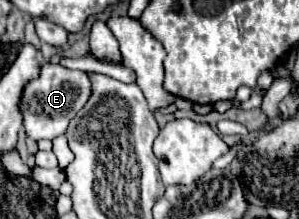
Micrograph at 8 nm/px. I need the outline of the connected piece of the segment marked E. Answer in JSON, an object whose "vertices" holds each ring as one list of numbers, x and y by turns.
{"vertices":[[44,63,40,67,40,75,28,81,20,95,20,113,24,119,26,135,34,141,54,139,62,135,68,127,68,121,82,109,82,105,90,97,90,81,84,71,70,71,56,63]]}

